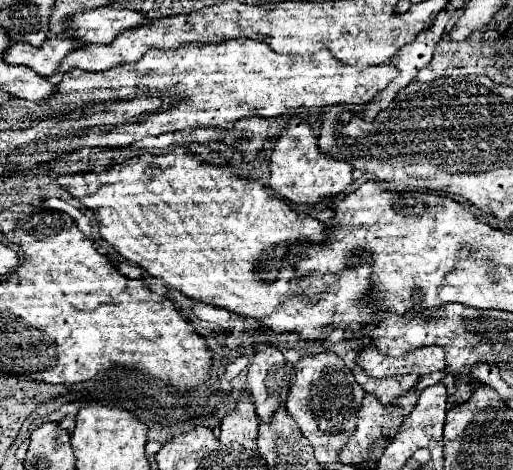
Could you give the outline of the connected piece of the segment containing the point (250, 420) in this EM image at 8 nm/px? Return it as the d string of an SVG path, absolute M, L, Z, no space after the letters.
M243 395L237 401L235 409L223 417L219 441L223 445L239 443L245 449L255 449L257 425L259 425L259 419L257 419L255 407L251 403L251 397L249 395Z

